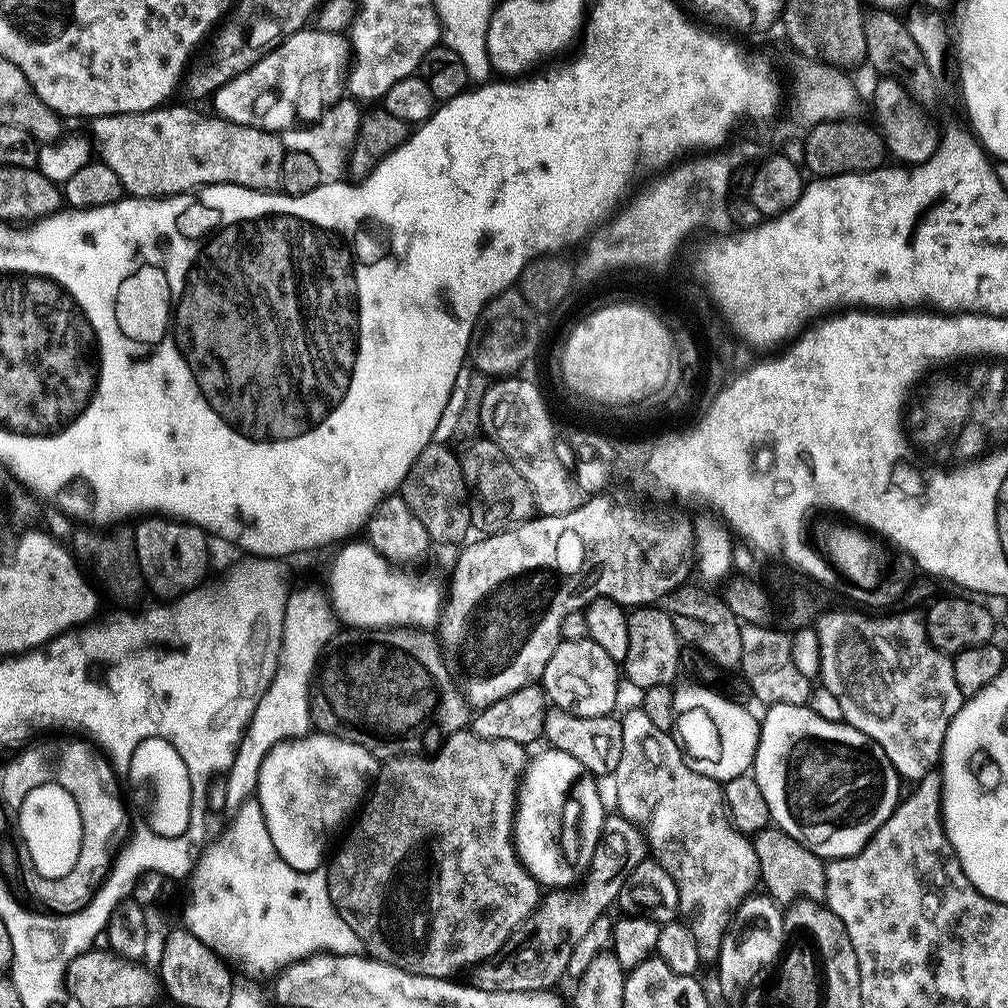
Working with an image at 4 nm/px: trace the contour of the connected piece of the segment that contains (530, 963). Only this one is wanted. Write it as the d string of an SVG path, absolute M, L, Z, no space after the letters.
M607 815L600 832L600 844L594 850L592 863L583 873L578 886L571 890L549 891L549 896L539 901L534 913L534 920L540 923L540 929L533 934L532 940L526 941L509 956L501 955L495 962L479 965L475 969L475 986L490 992L555 989L555 984L568 976L567 963L574 946L581 941L594 920L611 909L628 874L644 863L645 859L646 838L641 829L631 824L625 816Z

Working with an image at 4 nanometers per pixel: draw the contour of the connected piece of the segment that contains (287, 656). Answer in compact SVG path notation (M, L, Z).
M294 612L285 614L280 652L280 664L276 668L270 686L262 694L254 710L252 720L244 729L244 737L236 747L236 757L226 772L228 804L239 806L256 791L256 779L269 750L284 740L309 735L312 716L308 713L308 698L314 673L322 659L329 640L337 635L338 616L330 612Z

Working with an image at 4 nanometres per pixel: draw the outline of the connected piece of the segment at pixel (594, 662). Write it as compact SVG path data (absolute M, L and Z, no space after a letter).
M591 638L561 639L542 677L542 687L557 709L575 710L581 716L606 716L615 709L615 694L622 679L617 661Z

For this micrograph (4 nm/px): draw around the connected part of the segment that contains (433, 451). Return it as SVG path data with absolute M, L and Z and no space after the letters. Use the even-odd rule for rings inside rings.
M439 442L427 444L418 454L414 466L406 474L398 489L406 506L426 526L426 534L433 545L463 545L469 539L468 531L474 528L474 508L470 503L470 484L464 481L464 468L454 456ZM469 504L469 505L468 505Z

